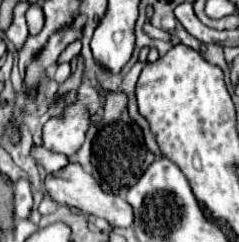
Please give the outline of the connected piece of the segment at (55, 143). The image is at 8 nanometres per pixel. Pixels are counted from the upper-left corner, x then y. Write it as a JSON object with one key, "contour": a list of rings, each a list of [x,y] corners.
{"contour":[[[88,81],[80,83],[72,101],[68,101],[66,95],[56,95],[56,107],[62,109],[62,115],[46,121],[42,135],[44,147],[72,157],[86,139],[90,117],[98,113],[102,105],[98,89]]]}

